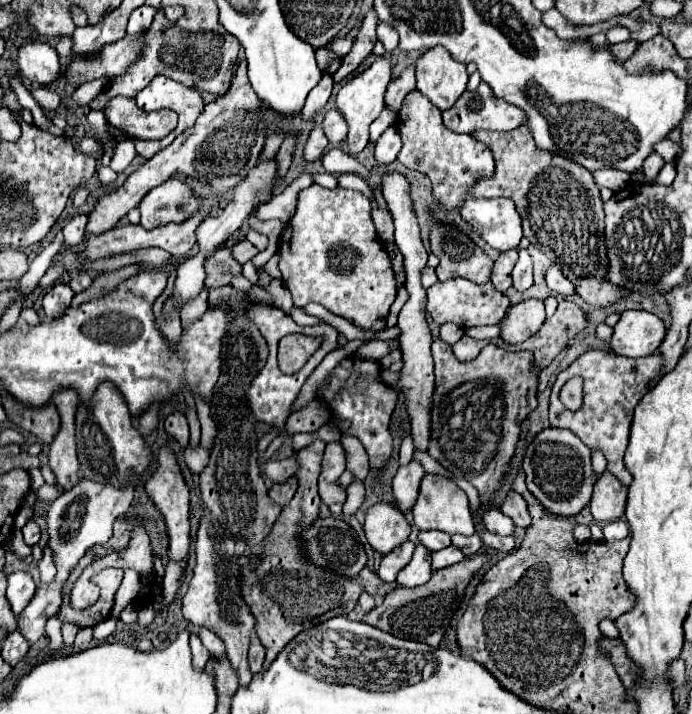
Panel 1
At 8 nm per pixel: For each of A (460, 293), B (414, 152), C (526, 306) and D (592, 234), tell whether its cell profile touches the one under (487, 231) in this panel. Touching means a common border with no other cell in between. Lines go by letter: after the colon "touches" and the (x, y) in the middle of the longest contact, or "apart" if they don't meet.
A: apart
B: touches (462, 201)
C: apart
D: touches (510, 200)

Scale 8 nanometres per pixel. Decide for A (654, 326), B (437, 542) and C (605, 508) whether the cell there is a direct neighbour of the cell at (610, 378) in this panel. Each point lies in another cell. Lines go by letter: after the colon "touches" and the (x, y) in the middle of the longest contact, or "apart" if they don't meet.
A: touches (627, 356)
B: apart
C: touches (617, 478)

